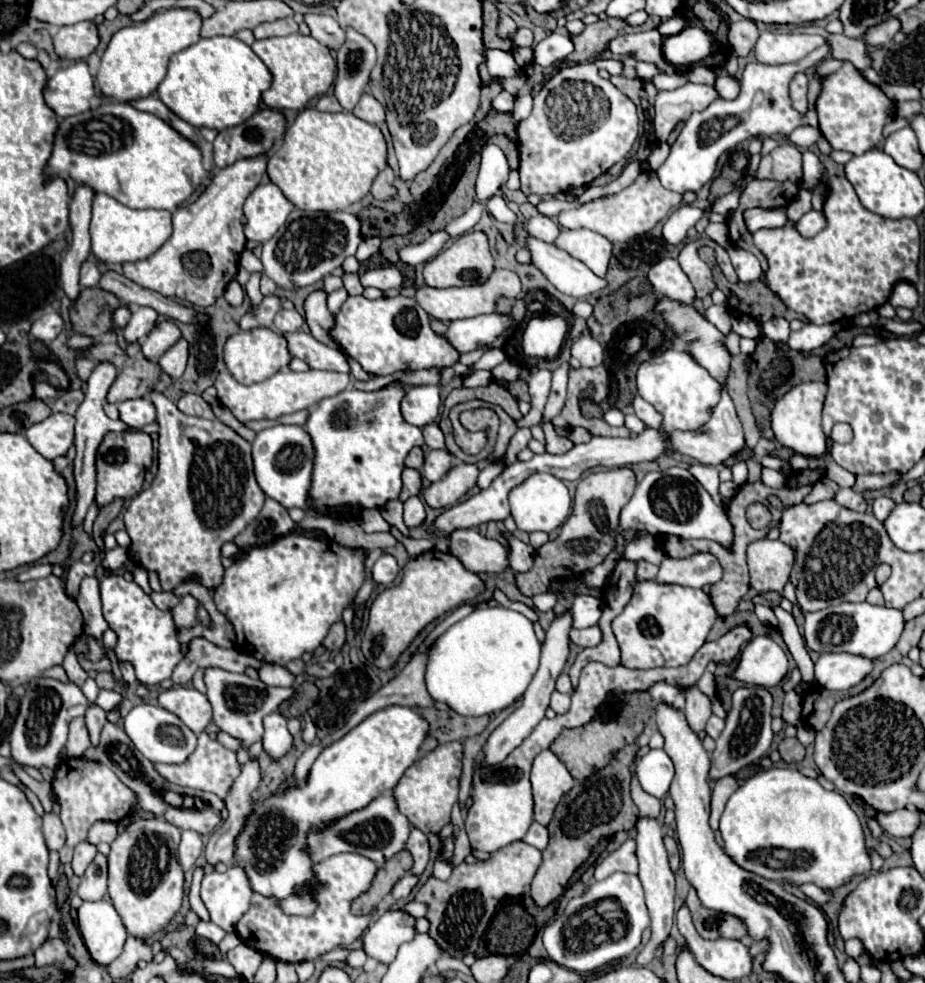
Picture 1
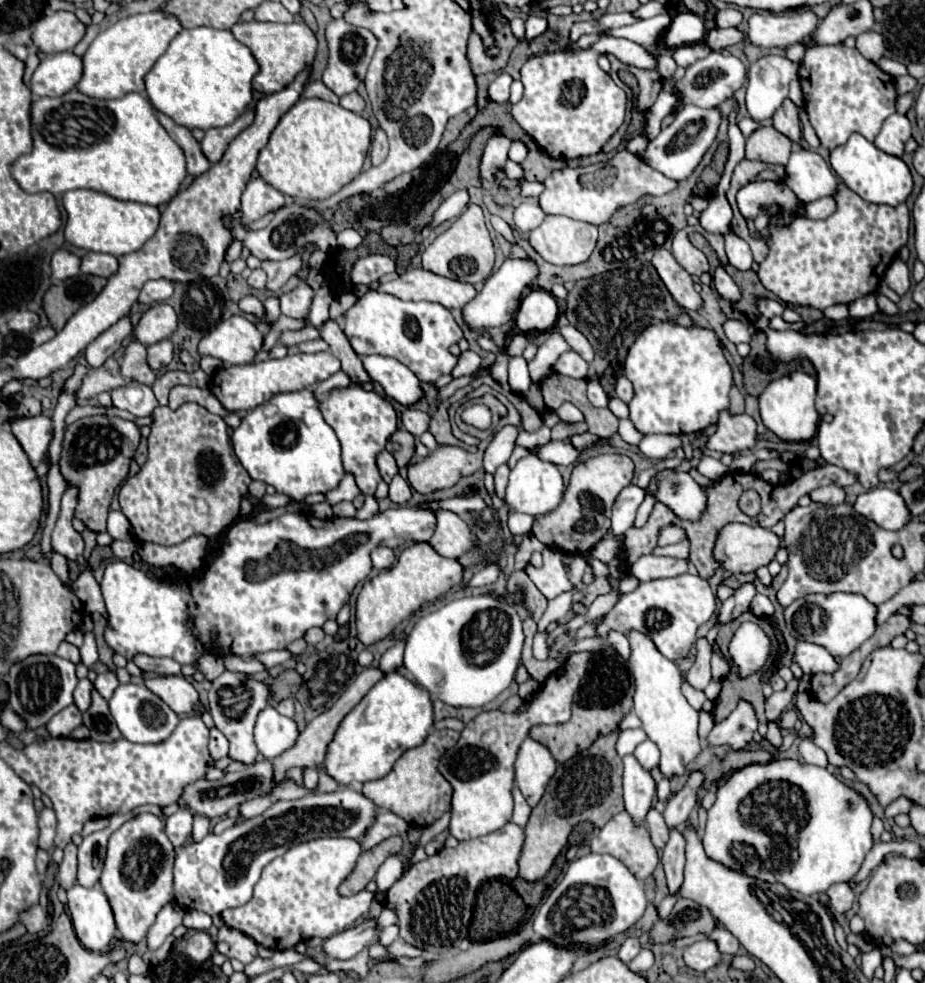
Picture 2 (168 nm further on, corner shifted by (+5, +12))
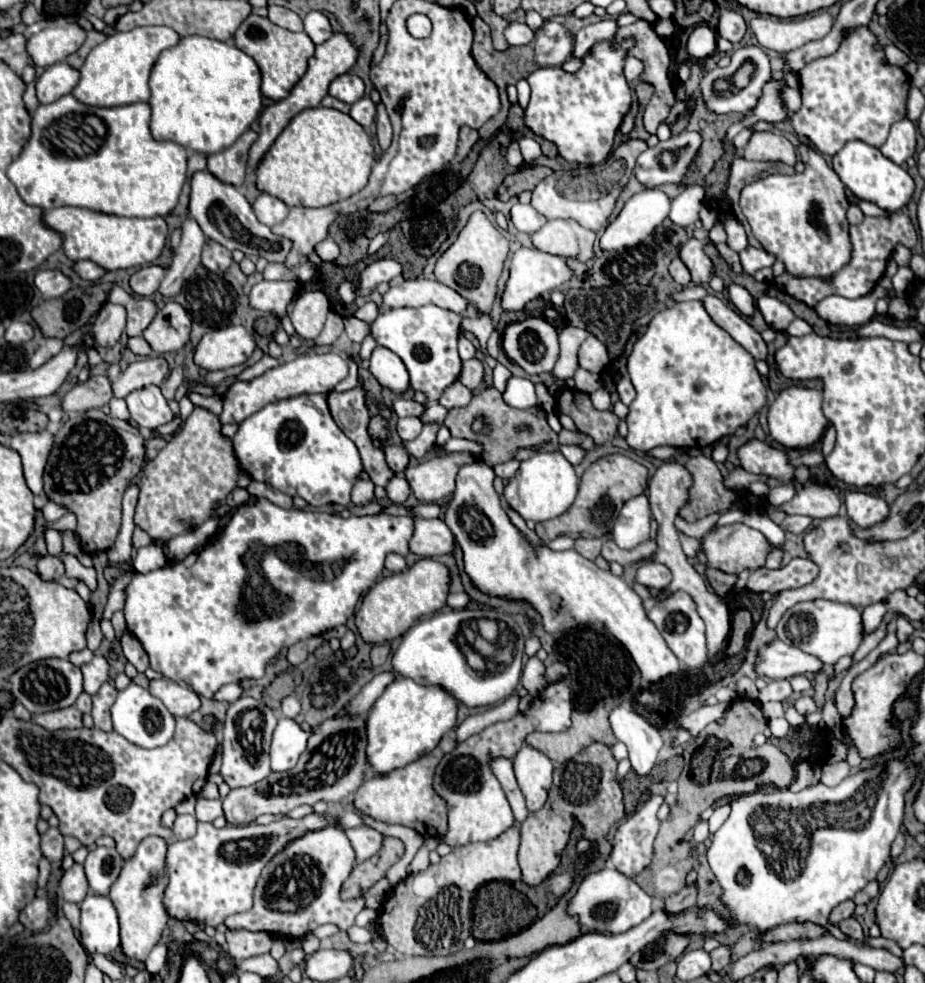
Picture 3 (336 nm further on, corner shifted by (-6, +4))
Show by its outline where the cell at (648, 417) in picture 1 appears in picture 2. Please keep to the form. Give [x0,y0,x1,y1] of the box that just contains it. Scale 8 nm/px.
[615,376,633,402]

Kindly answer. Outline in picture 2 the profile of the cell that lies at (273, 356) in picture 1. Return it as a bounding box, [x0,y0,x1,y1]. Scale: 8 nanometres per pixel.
[199,316,263,364]

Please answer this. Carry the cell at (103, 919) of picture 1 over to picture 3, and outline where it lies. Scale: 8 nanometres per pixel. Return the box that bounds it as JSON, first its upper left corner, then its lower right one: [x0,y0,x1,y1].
[80,894,120,956]

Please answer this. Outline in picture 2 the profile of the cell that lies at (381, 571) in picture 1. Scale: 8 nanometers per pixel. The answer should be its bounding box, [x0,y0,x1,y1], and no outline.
[371,546,395,570]

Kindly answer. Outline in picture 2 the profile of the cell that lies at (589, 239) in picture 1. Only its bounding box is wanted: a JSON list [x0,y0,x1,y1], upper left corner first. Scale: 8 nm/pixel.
[529,216,597,264]

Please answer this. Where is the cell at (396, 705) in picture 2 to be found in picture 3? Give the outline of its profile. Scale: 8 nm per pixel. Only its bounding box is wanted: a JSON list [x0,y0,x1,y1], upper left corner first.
[366,678,458,776]

